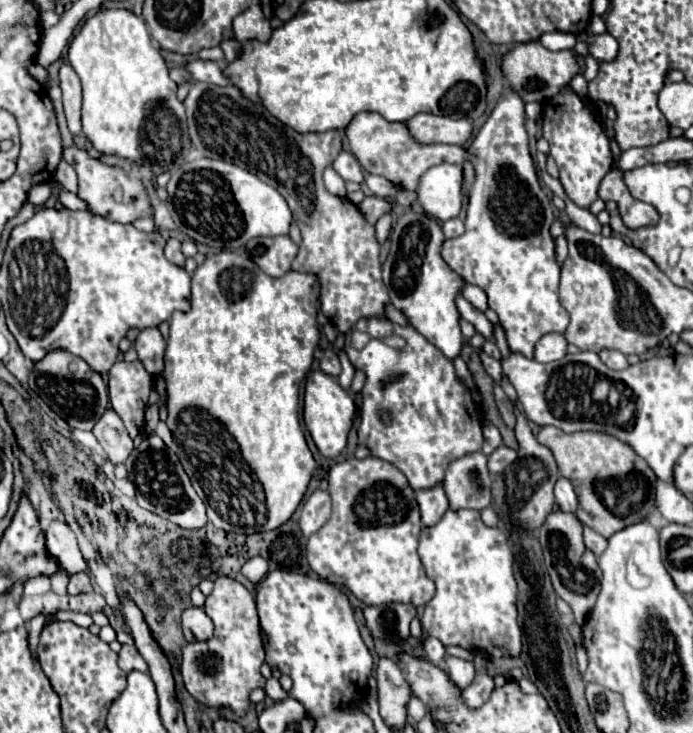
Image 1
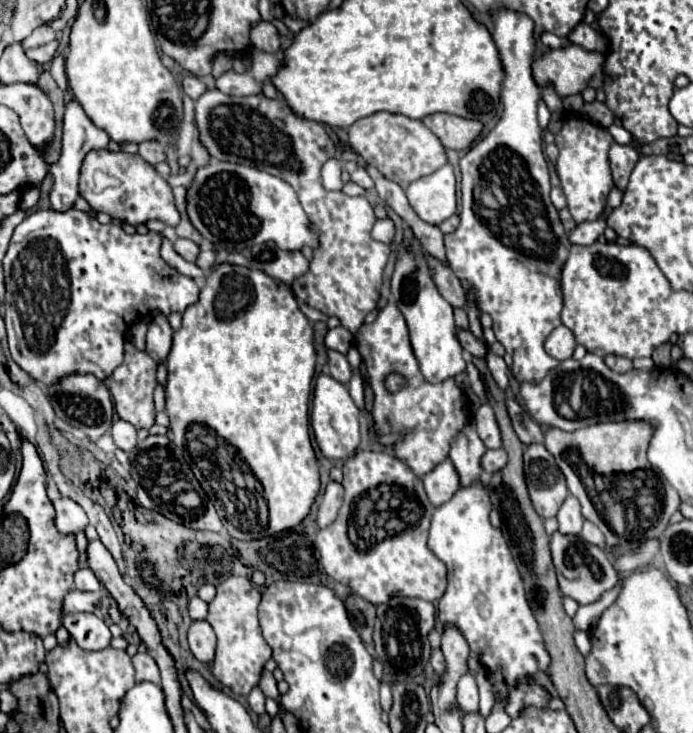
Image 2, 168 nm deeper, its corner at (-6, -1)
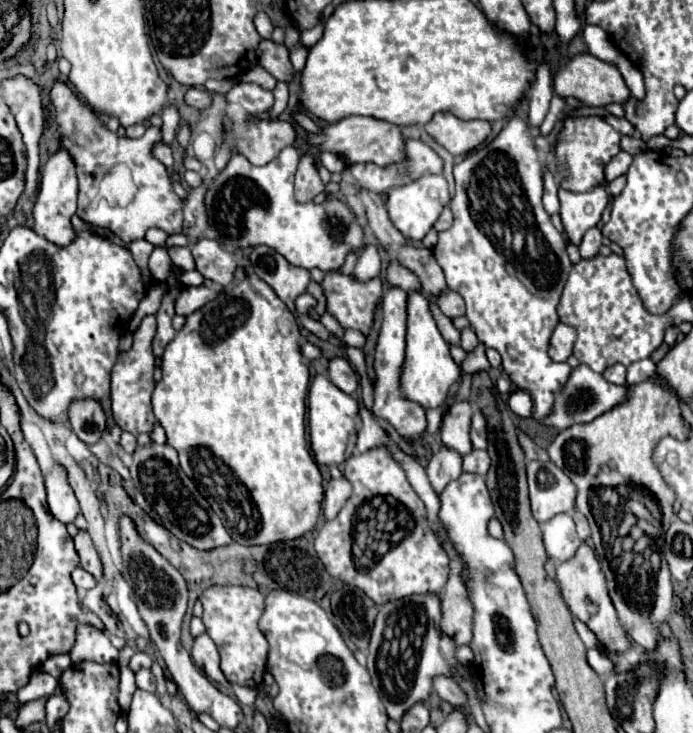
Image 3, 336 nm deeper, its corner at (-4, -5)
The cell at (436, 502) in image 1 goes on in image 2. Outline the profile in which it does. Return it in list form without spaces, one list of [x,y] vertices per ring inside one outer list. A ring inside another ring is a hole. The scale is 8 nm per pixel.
[[[450,459],[442,461],[434,471],[430,471],[426,477],[422,477],[422,481],[424,481],[426,495],[434,507],[440,507],[442,503],[450,501],[450,497],[460,489],[458,473]]]

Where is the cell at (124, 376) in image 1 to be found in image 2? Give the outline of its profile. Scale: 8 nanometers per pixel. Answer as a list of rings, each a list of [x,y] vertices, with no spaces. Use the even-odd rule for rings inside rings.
[[[126,343],[124,363],[104,381],[112,393],[114,409],[120,419],[132,423],[136,429],[148,429],[154,425],[154,387],[156,387],[156,363],[144,353],[136,351],[132,343]]]

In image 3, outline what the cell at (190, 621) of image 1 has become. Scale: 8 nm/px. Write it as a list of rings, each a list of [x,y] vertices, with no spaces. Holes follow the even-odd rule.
[[[204,633],[200,637],[194,639],[194,647],[192,647],[192,659],[194,663],[206,673],[208,679],[216,681],[222,687],[228,687],[230,683],[226,681],[224,673],[220,671],[220,657],[218,657],[218,649],[214,645],[214,641]]]

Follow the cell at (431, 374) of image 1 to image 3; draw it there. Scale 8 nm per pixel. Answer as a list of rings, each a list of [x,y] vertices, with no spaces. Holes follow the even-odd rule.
[[[392,287],[386,291],[384,295],[384,321],[382,321],[382,329],[380,329],[380,337],[378,337],[378,345],[376,345],[376,361],[374,361],[374,369],[376,369],[376,381],[374,381],[374,407],[372,413],[376,417],[386,419],[400,437],[404,437],[406,441],[420,441],[426,429],[426,413],[424,409],[420,409],[420,405],[412,403],[412,401],[404,401],[404,395],[400,393],[400,365],[404,361],[404,347],[406,347],[406,301],[408,301],[408,291],[400,289],[400,287]]]

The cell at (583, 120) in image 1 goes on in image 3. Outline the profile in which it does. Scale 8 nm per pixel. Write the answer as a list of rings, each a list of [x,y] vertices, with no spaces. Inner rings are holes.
[[[560,189],[558,197],[564,233],[572,245],[580,245],[582,235],[600,221],[608,205],[608,193],[606,189],[592,189],[592,193],[564,193]]]

